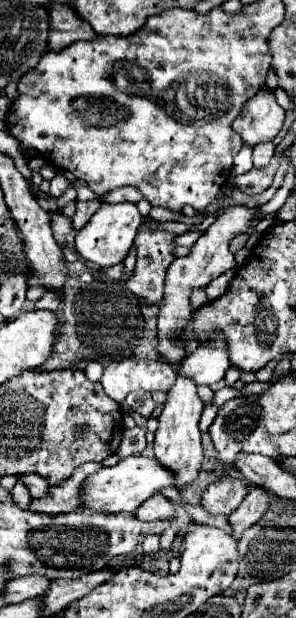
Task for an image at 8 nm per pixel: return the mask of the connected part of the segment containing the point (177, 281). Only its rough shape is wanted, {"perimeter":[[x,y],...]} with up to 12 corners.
{"perimeter":[[231,207],[165,277],[155,351],[179,365],[191,291],[237,267],[229,241],[257,209]]}

